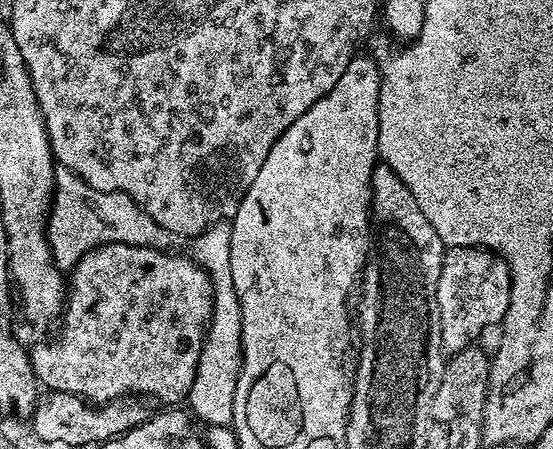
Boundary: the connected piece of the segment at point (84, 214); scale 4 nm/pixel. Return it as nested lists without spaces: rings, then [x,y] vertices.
[[[58,167],[53,174],[53,195],[47,221],[53,265],[71,270],[92,248],[101,244],[134,244],[144,248],[166,247],[167,233],[129,196],[119,192],[97,192],[74,172]]]

